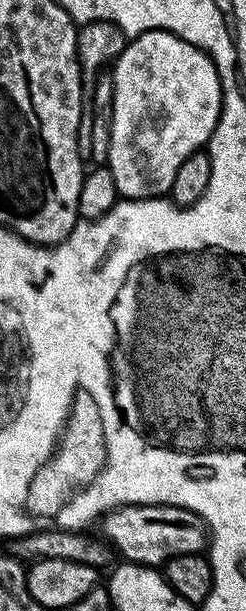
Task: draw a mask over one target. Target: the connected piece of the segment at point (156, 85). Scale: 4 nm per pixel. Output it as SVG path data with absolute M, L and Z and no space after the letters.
M151 29L148 33L142 33L140 37L128 40L123 53L113 62L113 127L109 135L109 151L105 162L107 168L113 171L113 180L117 182L120 198L141 201L148 197L163 197L170 194L177 169L185 159L189 159L191 155L202 150L210 142L222 114L223 88L217 67L211 62L211 56L193 47L193 43L185 43L180 37L164 29Z

